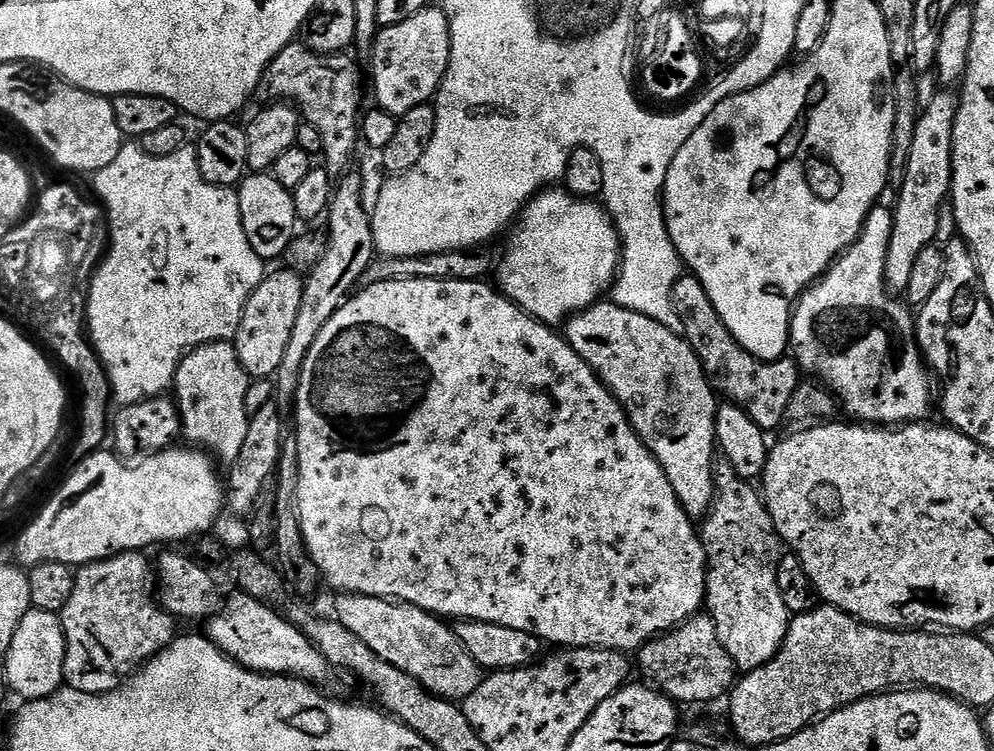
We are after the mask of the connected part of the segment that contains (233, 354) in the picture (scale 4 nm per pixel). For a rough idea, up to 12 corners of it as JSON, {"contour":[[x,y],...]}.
{"contour":[[235,343],[184,355],[182,436],[232,465],[246,442],[250,378]]}

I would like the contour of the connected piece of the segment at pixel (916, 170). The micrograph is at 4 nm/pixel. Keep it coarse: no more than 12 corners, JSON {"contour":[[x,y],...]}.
{"contour":[[952,90],[927,97],[894,203],[884,281],[907,293],[952,191]]}

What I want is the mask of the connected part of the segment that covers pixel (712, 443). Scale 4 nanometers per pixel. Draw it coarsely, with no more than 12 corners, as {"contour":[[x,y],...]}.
{"contour":[[597,302],[568,345],[693,518],[716,498],[718,396],[687,340]]}

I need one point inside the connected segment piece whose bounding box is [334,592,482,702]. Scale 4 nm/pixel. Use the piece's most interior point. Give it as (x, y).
(412, 639)

